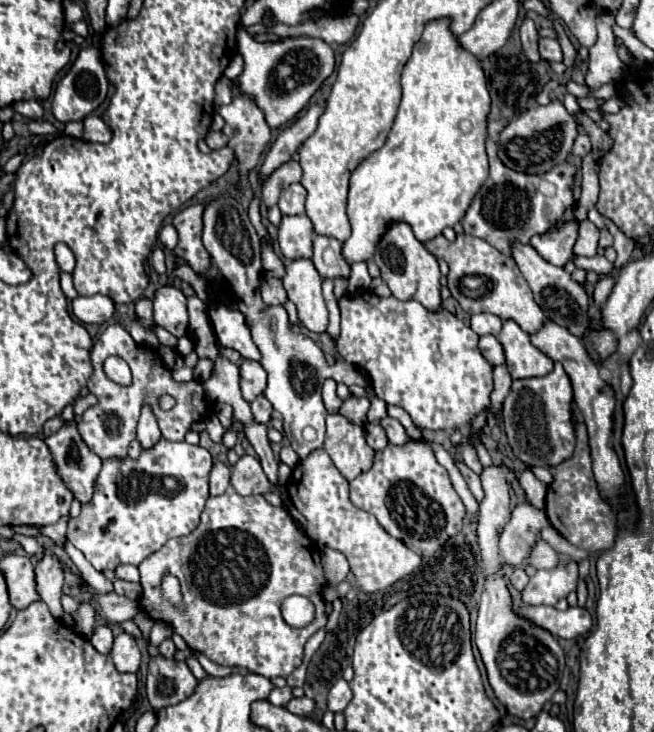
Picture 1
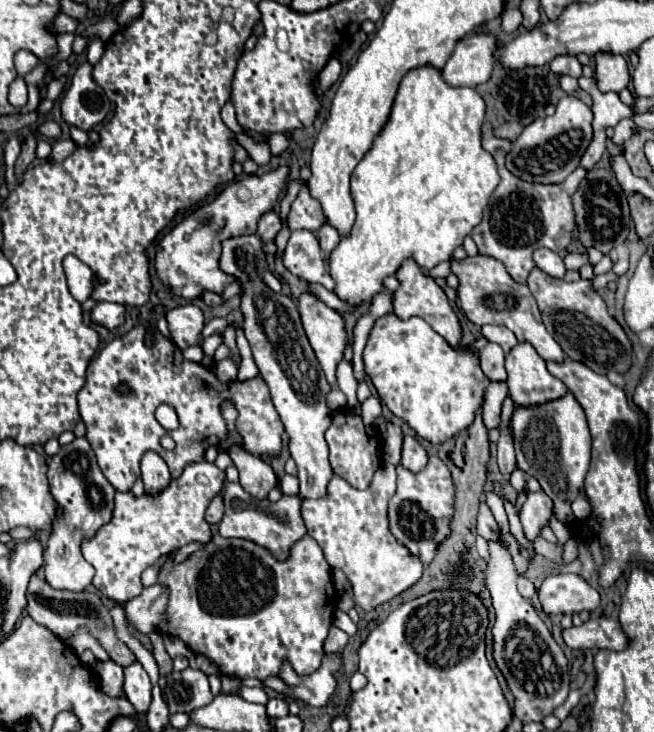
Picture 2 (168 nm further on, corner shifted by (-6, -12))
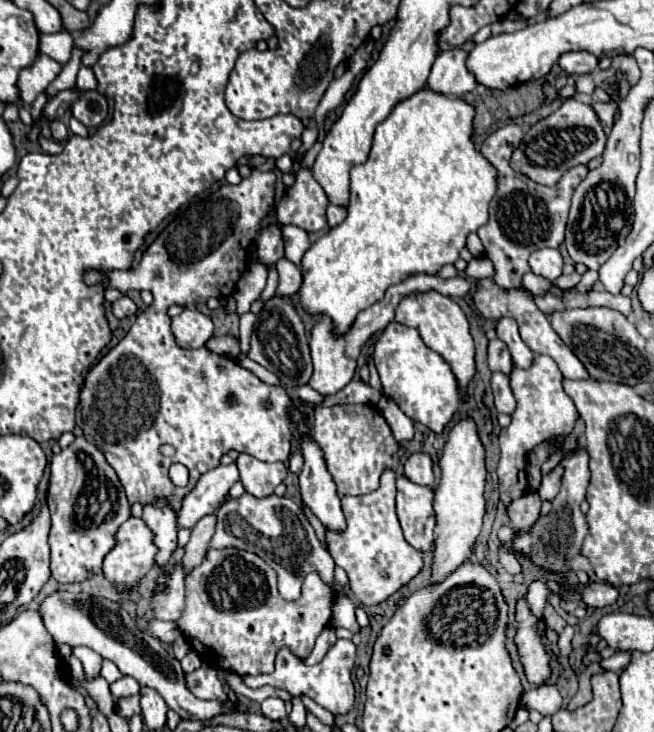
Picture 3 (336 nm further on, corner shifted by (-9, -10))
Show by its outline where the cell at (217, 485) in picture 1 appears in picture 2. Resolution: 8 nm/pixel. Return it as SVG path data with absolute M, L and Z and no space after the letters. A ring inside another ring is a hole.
M218 494L218 496L212 498L212 502L206 510L206 520L210 524L214 524L214 522L220 522L222 516L224 516L224 498L222 498L222 494Z

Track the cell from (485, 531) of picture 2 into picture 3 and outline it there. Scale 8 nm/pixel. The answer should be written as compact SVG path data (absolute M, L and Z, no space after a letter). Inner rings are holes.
M505 548L499 550L499 564L501 564L509 574L519 574L519 572L521 572L519 560L517 560L517 556L515 556L511 550L505 550Z

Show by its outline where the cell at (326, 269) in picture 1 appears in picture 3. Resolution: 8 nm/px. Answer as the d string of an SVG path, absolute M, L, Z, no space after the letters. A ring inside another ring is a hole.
M329 204L327 206L327 224L329 226L337 226L339 222L343 222L345 216L347 216L347 208L345 206L337 206L337 204Z

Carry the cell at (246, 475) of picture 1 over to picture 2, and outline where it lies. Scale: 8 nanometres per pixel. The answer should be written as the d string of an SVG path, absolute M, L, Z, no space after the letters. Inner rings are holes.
M232 446L226 452L230 454L234 466L238 468L240 484L248 494L252 494L256 498L266 498L268 492L274 486L278 486L278 478L274 474L274 470L262 458L250 454L238 446Z

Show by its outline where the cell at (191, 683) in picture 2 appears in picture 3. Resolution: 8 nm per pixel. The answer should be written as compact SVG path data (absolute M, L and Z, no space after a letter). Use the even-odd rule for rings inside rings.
M203 664L199 670L187 674L187 684L189 690L201 700L219 700L219 702L227 700L227 692L221 680L217 678L215 666L211 664Z

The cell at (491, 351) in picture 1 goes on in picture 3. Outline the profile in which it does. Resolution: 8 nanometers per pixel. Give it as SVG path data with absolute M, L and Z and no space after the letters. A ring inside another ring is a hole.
M499 338L489 342L489 368L495 372L503 372L503 374L511 374L513 370L513 362L511 362L511 354L507 350L507 344Z

